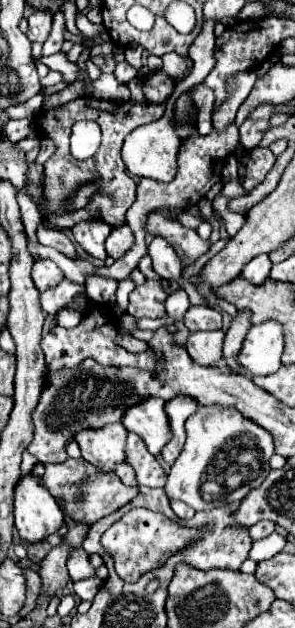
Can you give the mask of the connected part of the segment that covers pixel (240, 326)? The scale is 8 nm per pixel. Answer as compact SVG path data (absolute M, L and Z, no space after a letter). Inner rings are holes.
M238 311L236 317L232 319L230 323L230 329L226 333L226 339L224 339L224 361L230 369L230 373L234 375L242 375L242 365L238 363L238 353L242 349L242 343L246 339L246 333L248 329L252 327L252 315L250 311Z

